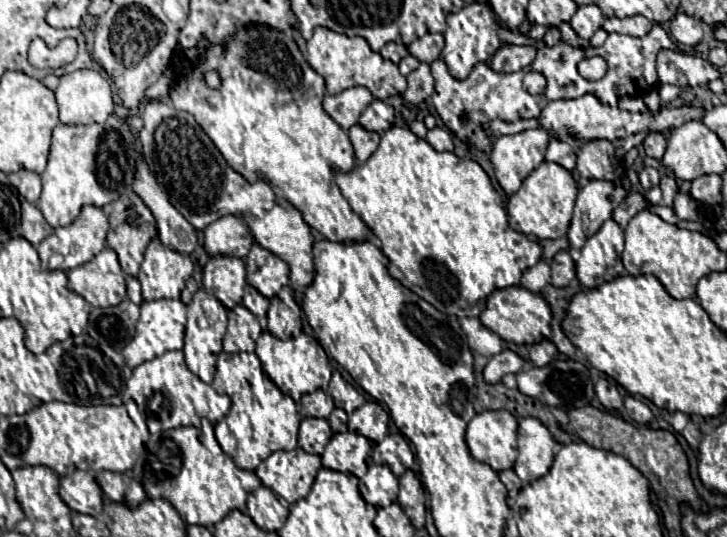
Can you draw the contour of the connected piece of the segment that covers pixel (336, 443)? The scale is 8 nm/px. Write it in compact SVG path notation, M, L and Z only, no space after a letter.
M347 424L347 432L345 432L345 434L333 434L333 438L329 440L329 444L325 446L325 452L321 454L323 466L325 466L325 468L331 468L331 470L355 474L358 480L361 480L361 478L369 472L369 468L375 464L371 458L373 445L374 442L365 440L365 436L355 434L353 430L349 430L349 424Z

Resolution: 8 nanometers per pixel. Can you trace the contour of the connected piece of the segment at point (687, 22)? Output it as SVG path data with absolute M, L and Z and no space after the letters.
M677 12L671 18L669 30L671 30L673 40L679 44L685 44L685 46L695 46L703 38L703 30L701 30L699 22L695 18L687 16L685 12Z

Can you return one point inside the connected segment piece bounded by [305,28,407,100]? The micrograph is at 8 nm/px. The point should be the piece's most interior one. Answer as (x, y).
(343, 62)

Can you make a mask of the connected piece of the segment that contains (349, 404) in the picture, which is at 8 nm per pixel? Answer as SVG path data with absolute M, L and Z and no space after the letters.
M337 370L333 372L333 378L329 382L329 394L335 400L335 406L343 408L347 414L353 414L353 410L365 404L363 394L359 394L349 382L345 382Z

